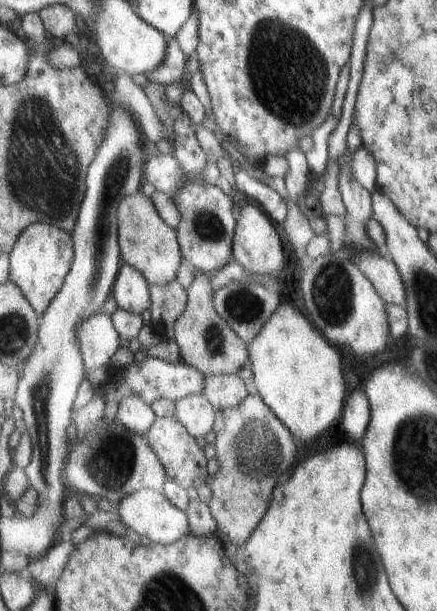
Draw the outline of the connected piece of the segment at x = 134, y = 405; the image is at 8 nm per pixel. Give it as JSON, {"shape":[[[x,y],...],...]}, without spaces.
{"shape":[[[136,394],[125,396],[119,404],[118,419],[148,439],[149,431],[158,419],[152,405],[144,401],[142,396]]]}

